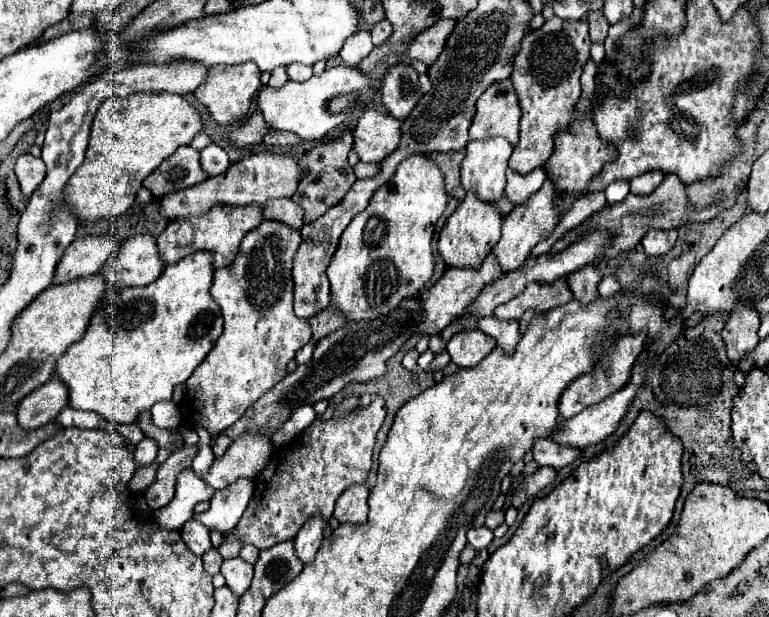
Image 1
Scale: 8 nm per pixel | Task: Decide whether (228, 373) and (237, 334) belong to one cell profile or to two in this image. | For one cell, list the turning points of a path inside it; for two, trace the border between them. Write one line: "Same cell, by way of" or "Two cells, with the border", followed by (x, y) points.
Same cell, by way of (232, 354)

